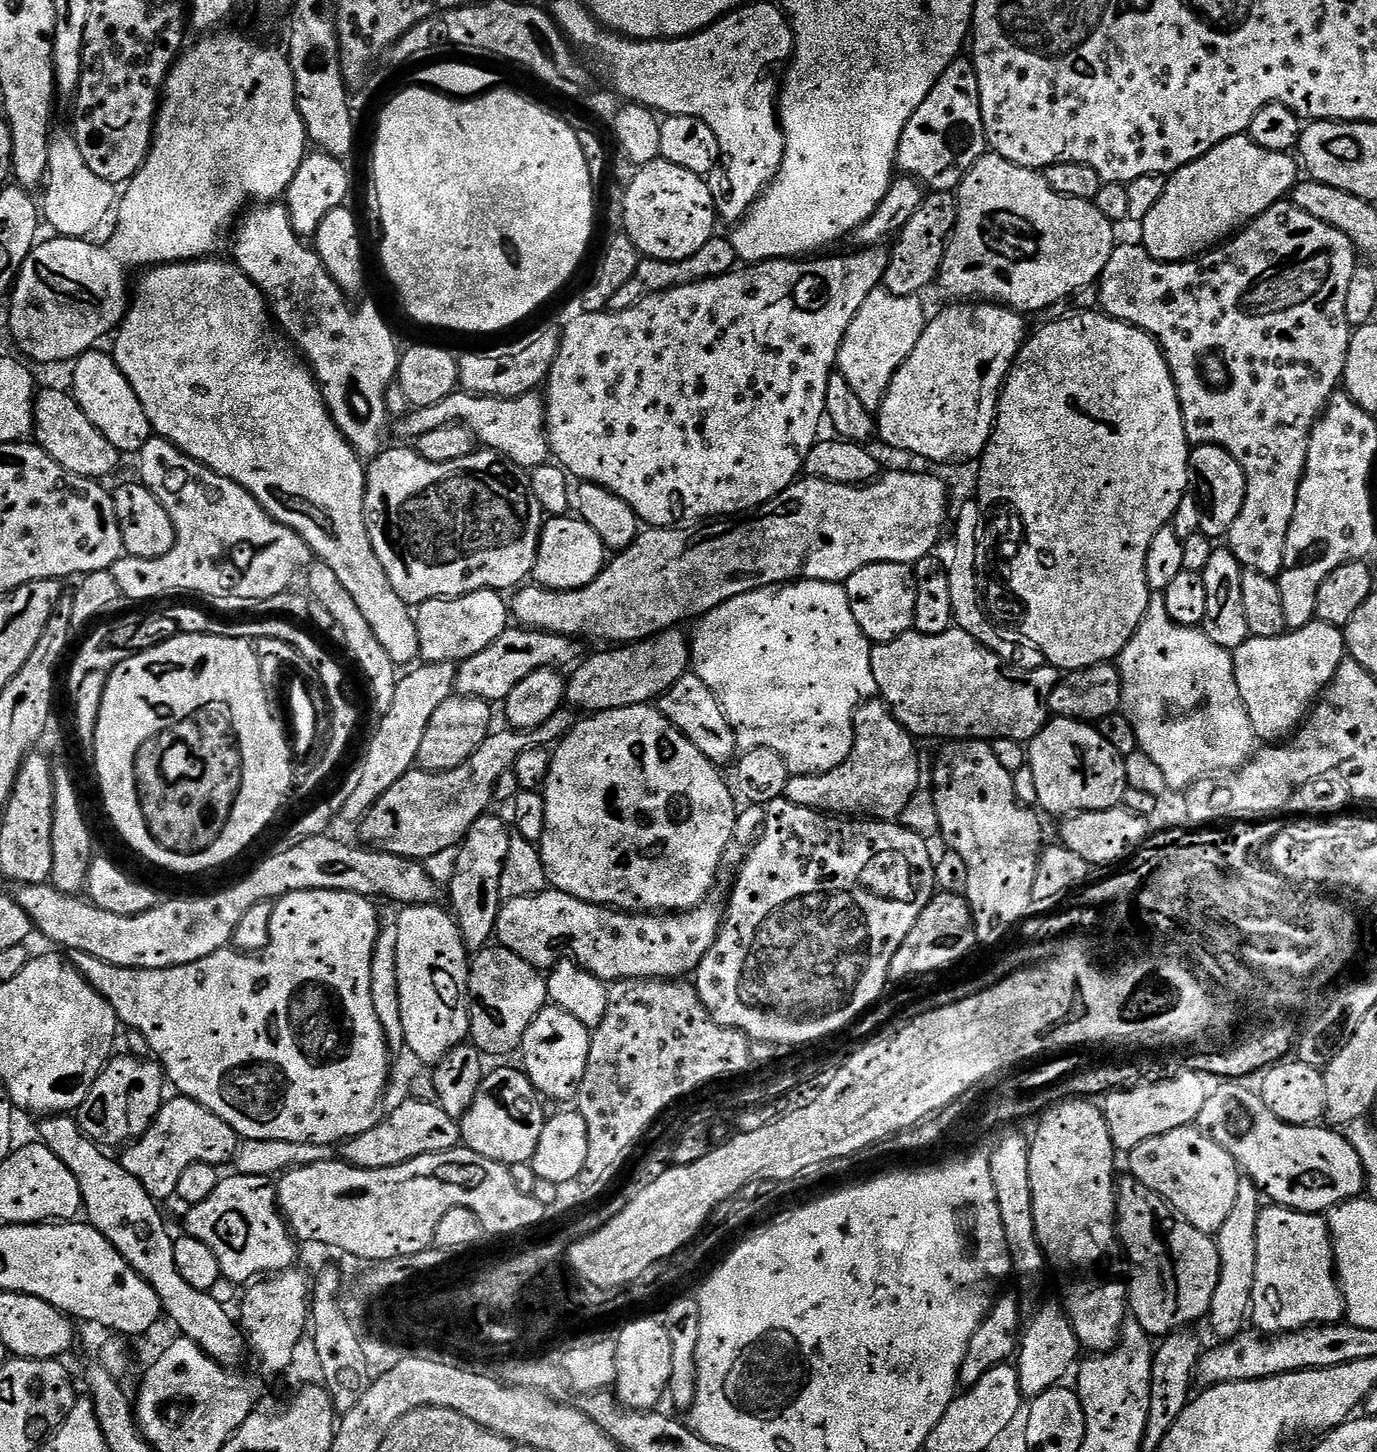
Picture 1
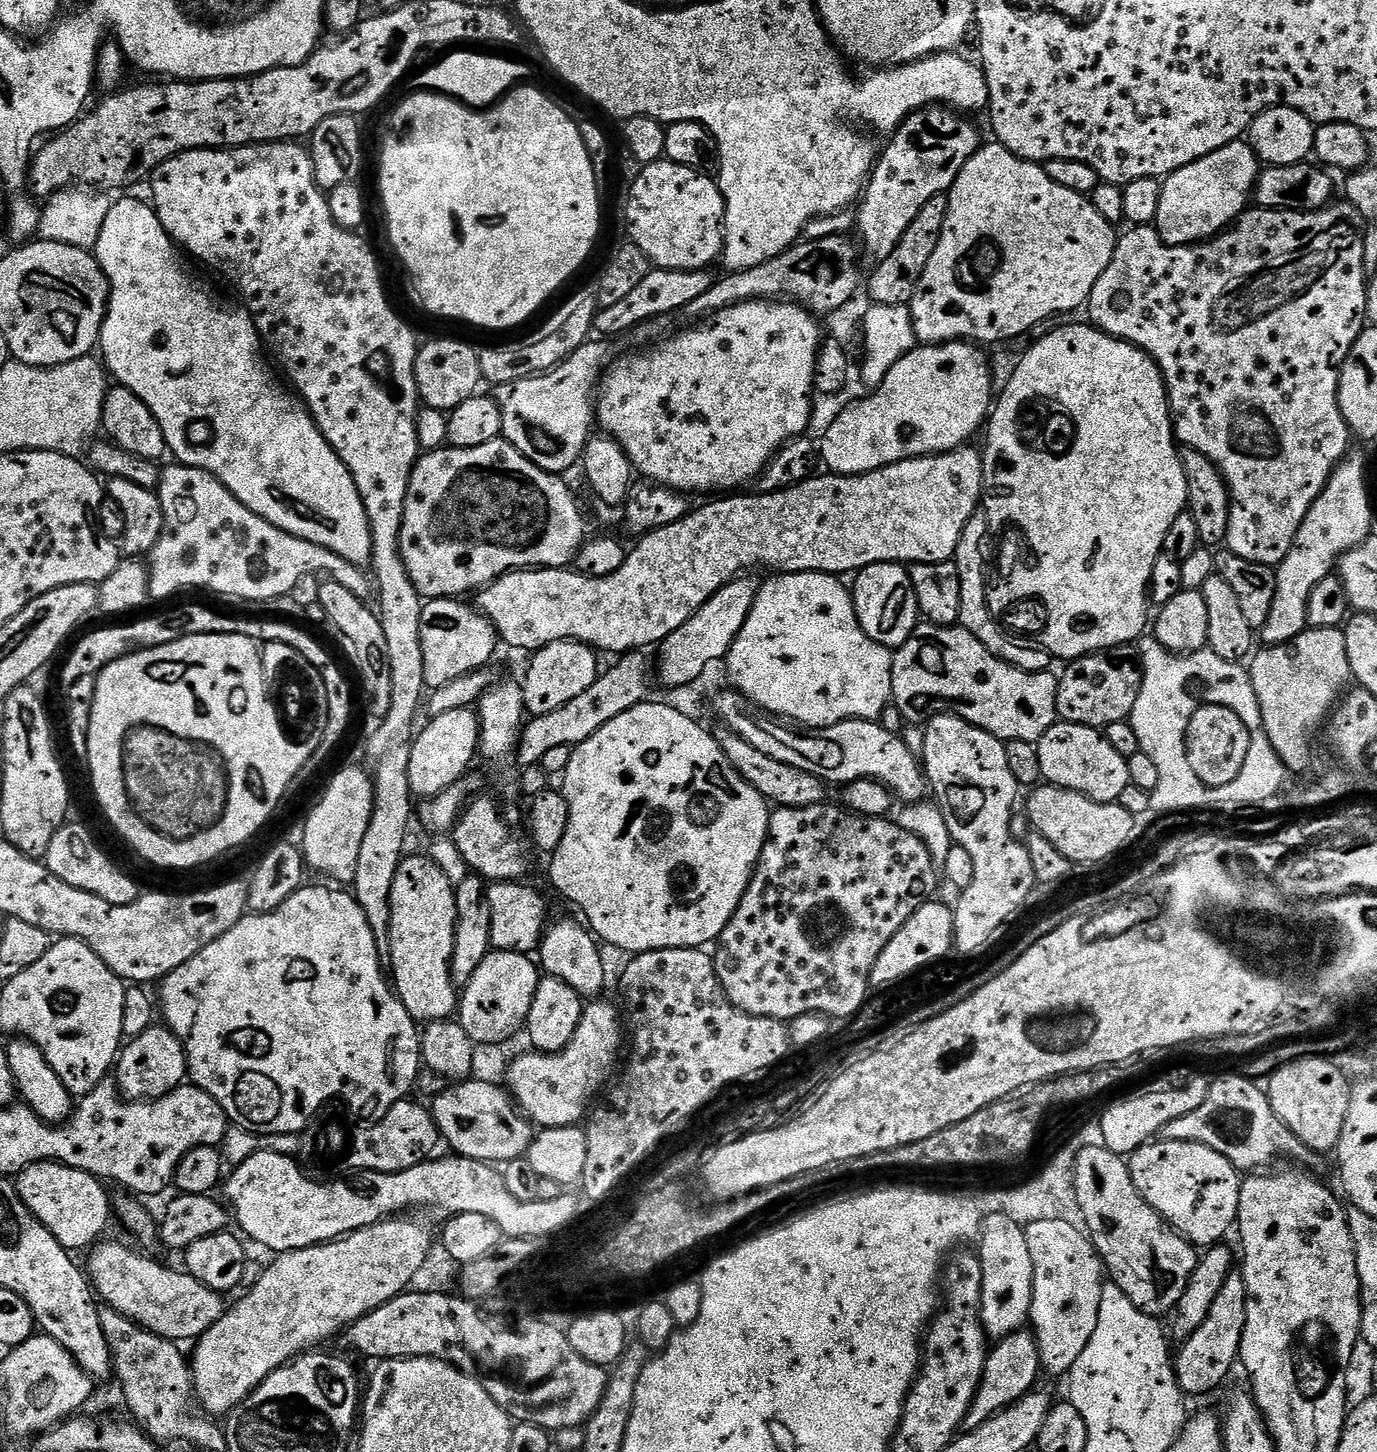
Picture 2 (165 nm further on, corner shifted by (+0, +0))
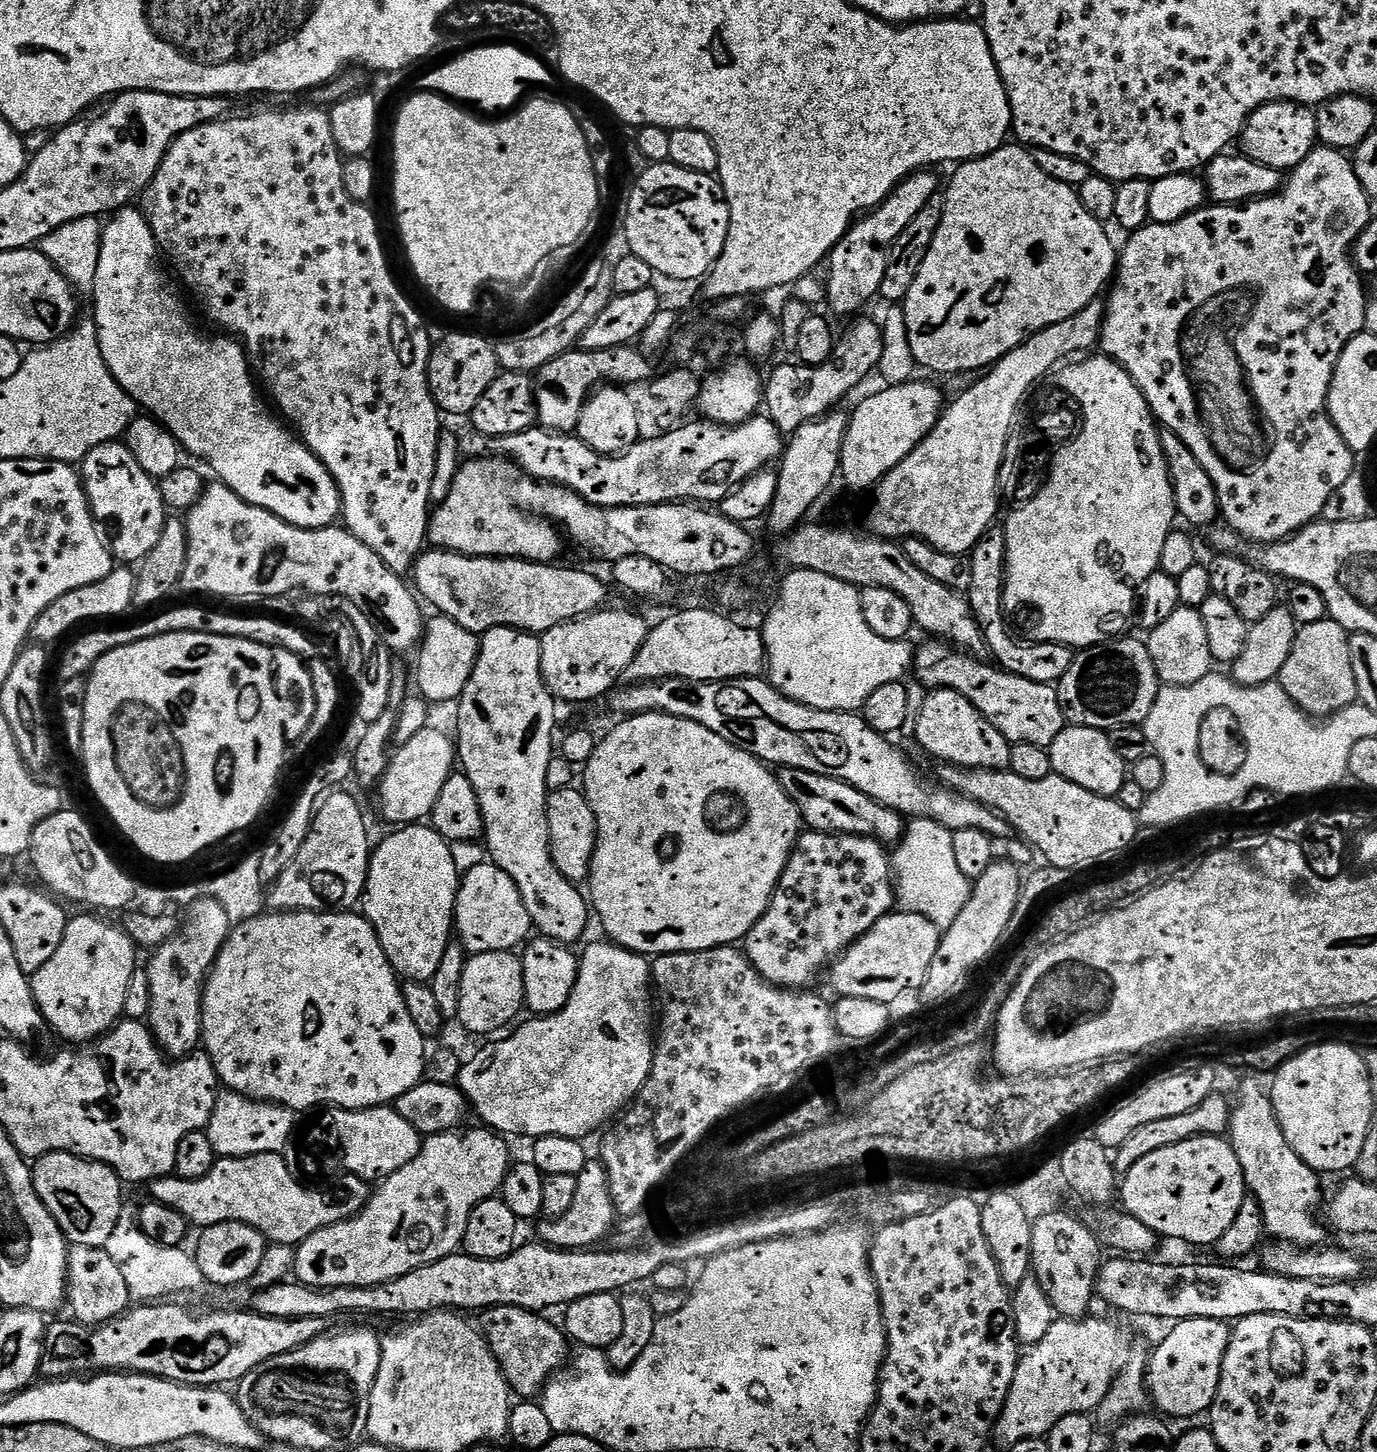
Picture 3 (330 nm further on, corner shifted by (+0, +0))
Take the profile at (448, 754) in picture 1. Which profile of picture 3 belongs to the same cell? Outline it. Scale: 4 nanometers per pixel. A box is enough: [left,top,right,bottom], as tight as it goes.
[379,726,458,826]

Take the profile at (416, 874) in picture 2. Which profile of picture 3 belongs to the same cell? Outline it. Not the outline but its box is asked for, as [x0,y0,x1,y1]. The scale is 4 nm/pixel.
[362,823,462,982]

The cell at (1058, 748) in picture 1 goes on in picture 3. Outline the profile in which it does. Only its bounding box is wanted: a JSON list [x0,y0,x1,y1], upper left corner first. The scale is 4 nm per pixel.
[1047,724,1129,798]

